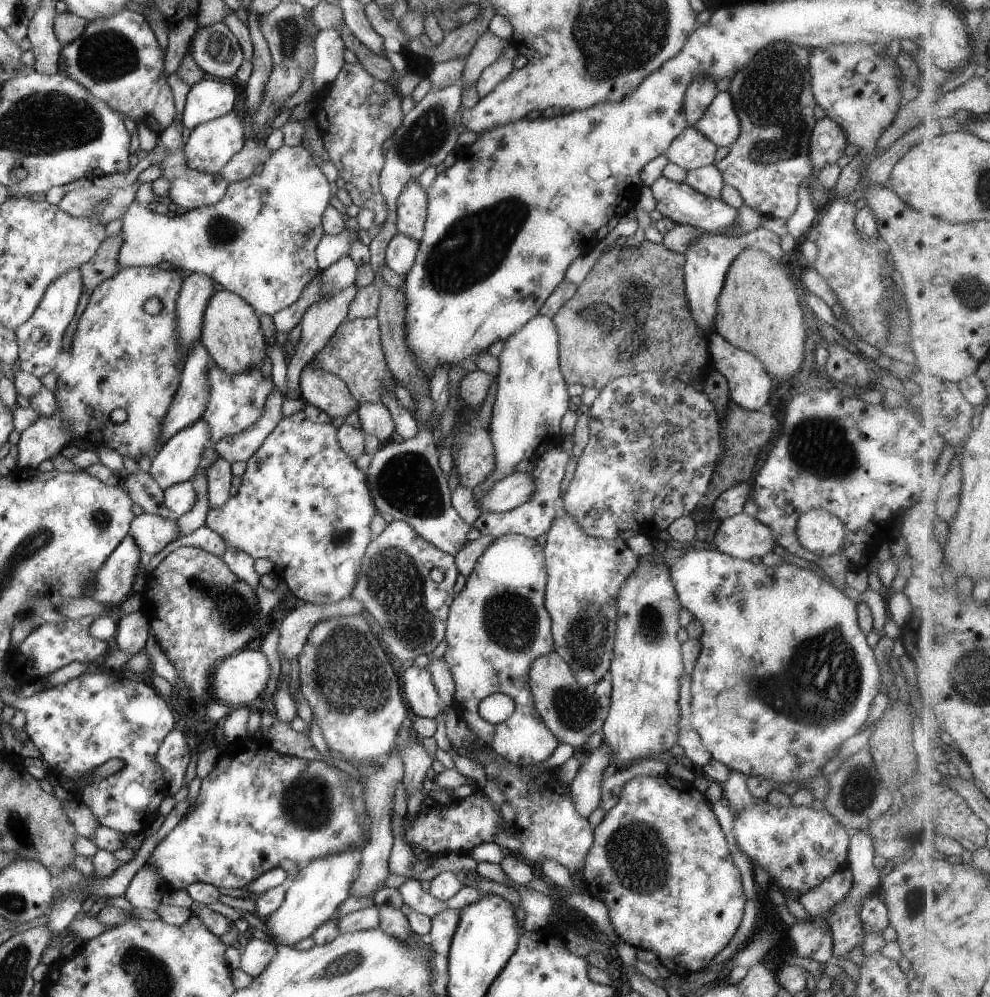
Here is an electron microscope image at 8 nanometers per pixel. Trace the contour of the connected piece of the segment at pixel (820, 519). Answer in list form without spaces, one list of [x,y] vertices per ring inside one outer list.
[[[811,509],[798,516],[795,534],[799,544],[817,555],[819,560],[842,547],[845,531],[842,522],[834,514]]]

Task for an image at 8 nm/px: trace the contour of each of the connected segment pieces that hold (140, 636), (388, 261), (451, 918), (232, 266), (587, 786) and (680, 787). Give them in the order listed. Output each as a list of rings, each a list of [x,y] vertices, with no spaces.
[[[141,610],[117,617],[115,629],[116,648],[136,654],[144,648],[150,626]]]
[[[395,233],[385,248],[384,264],[404,276],[414,263],[417,249],[418,242],[414,238]]]
[[[445,909],[430,918],[430,929],[426,938],[429,940],[430,950],[434,954],[448,956],[459,913],[460,909]]]
[[[282,145],[277,150],[274,150],[271,153],[271,156],[267,158],[267,160],[261,165],[261,172],[259,174],[252,174],[251,176],[248,176],[246,179],[235,181],[232,183],[228,183],[226,186],[226,191],[223,193],[223,196],[215,203],[206,207],[199,207],[190,211],[185,212],[184,214],[181,214],[181,216],[171,216],[171,218],[167,217],[167,215],[161,215],[159,213],[156,213],[153,210],[147,209],[147,207],[144,204],[139,204],[134,199],[129,203],[129,206],[127,207],[127,210],[125,211],[125,214],[122,216],[122,243],[121,246],[118,248],[117,253],[117,266],[118,268],[127,268],[127,267],[146,267],[146,266],[153,266],[159,264],[159,262],[169,262],[171,268],[179,268],[179,270],[187,270],[187,272],[191,273],[199,273],[204,274],[205,276],[212,278],[213,282],[217,282],[217,284],[221,284],[223,288],[226,291],[231,291],[233,294],[236,294],[237,296],[240,296],[247,304],[250,304],[253,307],[254,313],[259,316],[259,314],[269,314],[271,317],[272,314],[275,314],[278,310],[281,310],[282,308],[285,308],[286,306],[289,306],[292,302],[295,302],[297,300],[297,297],[299,296],[299,293],[301,292],[301,289],[311,280],[311,277],[319,270],[318,264],[316,263],[315,257],[314,257],[314,250],[317,246],[317,243],[319,242],[319,239],[324,235],[323,229],[321,229],[321,214],[323,214],[323,210],[325,210],[325,207],[328,205],[329,199],[331,198],[331,194],[329,194],[329,183],[327,182],[327,179],[325,179],[325,176],[323,173],[321,173],[320,168],[318,168],[315,165],[315,162],[311,159],[311,154],[305,150],[301,145],[296,147],[288,147],[287,145]]]
[[[601,740],[601,744],[589,752],[579,766],[568,784],[570,799],[577,815],[587,818],[597,808],[600,803],[601,772],[611,762],[610,749]]]
[[[665,773],[661,776],[634,776],[624,783],[617,804],[604,814],[602,821],[592,830],[592,843],[584,858],[584,866],[578,871],[578,877],[586,893],[607,907],[609,922],[619,939],[635,949],[651,950],[670,974],[690,979],[708,969],[710,960],[731,940],[741,920],[745,897],[741,889],[739,870],[727,851],[727,840],[729,839],[725,839],[715,814],[711,811],[711,803],[692,783],[671,778]]]

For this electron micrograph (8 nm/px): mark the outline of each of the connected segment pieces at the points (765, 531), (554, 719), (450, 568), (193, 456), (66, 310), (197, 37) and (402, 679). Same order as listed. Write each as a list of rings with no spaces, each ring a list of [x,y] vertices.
[[[741,512],[719,522],[708,546],[718,553],[749,561],[771,552],[776,542],[770,528]]]
[[[555,651],[533,659],[527,684],[543,724],[560,743],[578,750],[594,731],[599,732],[602,728],[601,707],[592,697],[591,690],[577,686],[572,670]]]
[[[393,519],[367,543],[358,566],[356,581],[348,596],[362,603],[364,610],[378,622],[382,628],[381,639],[385,650],[391,652],[401,664],[419,654],[430,653],[444,638],[449,605],[455,596],[453,584],[458,570],[454,556],[437,550],[423,540],[404,520]]]
[[[199,417],[196,421],[189,423],[181,430],[178,430],[173,436],[170,436],[161,446],[160,449],[150,458],[151,467],[149,474],[157,483],[159,488],[167,488],[175,483],[186,481],[192,478],[199,468],[199,460],[203,454],[203,448],[211,446],[208,442],[210,439],[210,430],[207,423]]]
[[[77,267],[63,272],[47,286],[33,314],[14,330],[18,344],[19,368],[22,371],[39,378],[53,369],[55,356],[61,351],[61,336],[75,312],[82,290],[82,278]]]
[[[221,22],[197,27],[190,38],[188,53],[203,72],[221,80],[233,76],[244,59],[238,40]]]
[[[409,667],[399,673],[399,683],[413,715],[434,719],[439,714],[438,697],[426,669]]]

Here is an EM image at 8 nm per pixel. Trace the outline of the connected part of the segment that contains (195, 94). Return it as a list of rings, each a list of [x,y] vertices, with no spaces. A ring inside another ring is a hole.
[[[201,79],[185,97],[181,122],[185,128],[192,129],[202,122],[217,118],[233,108],[235,90],[221,80]]]

